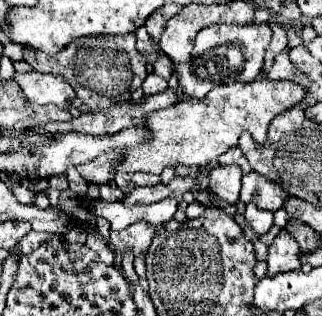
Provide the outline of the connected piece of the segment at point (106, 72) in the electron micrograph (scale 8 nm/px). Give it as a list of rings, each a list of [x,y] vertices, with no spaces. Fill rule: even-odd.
[[[134,32],[122,36],[88,36],[74,40],[62,52],[58,52],[58,56],[46,56],[44,52],[24,48],[24,58],[38,72],[62,76],[74,88],[78,98],[94,112],[104,110],[116,102],[130,100],[130,94],[140,88],[148,76],[146,58],[136,48]]]

